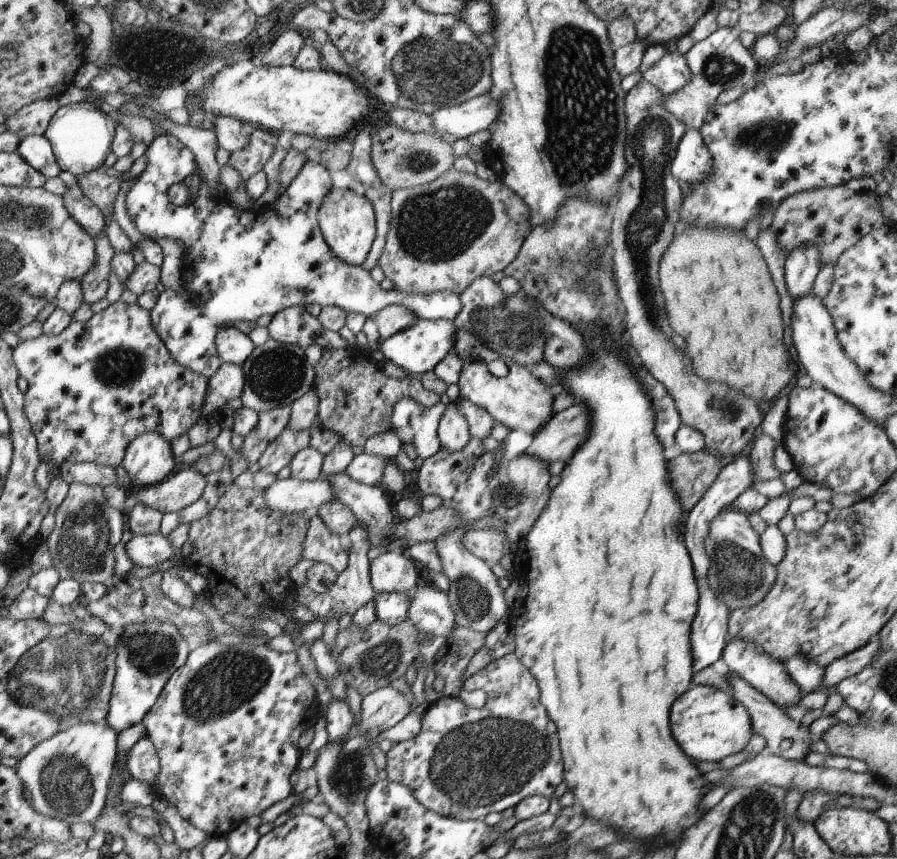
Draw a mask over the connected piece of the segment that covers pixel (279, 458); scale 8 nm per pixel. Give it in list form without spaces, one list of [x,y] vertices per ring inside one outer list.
[[[286,427],[272,442],[269,442],[256,463],[263,473],[275,475],[281,468],[288,466],[296,453],[309,446],[309,428],[293,431]]]

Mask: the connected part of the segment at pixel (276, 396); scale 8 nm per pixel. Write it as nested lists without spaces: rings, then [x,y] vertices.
[[[272,339],[254,346],[240,368],[244,377],[244,386],[239,400],[242,407],[249,408],[257,414],[281,406],[290,406],[314,385],[314,368],[307,362],[303,349]]]

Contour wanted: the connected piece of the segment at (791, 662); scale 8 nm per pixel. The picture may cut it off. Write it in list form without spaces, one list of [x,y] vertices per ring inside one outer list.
[[[793,654],[789,660],[783,662],[783,665],[786,673],[804,695],[809,692],[825,692],[825,686],[823,686],[824,667],[805,660],[801,654]]]

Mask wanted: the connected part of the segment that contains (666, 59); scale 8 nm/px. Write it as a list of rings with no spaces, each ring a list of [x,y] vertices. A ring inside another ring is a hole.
[[[667,53],[649,66],[647,70],[642,71],[643,80],[653,84],[659,92],[665,96],[677,92],[691,80],[691,72],[687,68],[687,62],[684,55],[677,53]]]

